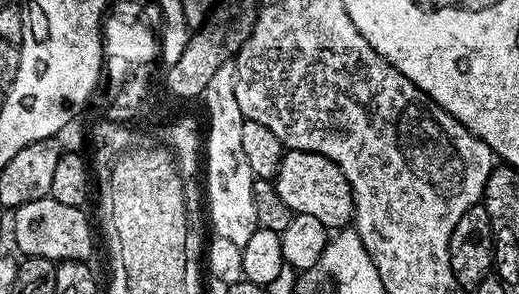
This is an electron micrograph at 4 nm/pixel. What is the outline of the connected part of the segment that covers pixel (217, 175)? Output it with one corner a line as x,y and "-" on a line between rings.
236,62
225,63
216,70
211,81
203,94
203,102
207,107
209,115
209,129
205,131
205,144
203,147
203,159
205,162
205,199
207,209
212,223
216,226
216,236
230,239
239,248
247,245
249,238
257,230
257,218
255,217
255,203
253,180
255,178
251,165
248,164
247,156
243,148
243,125
245,117
239,108
239,101
235,98
235,73
237,72

